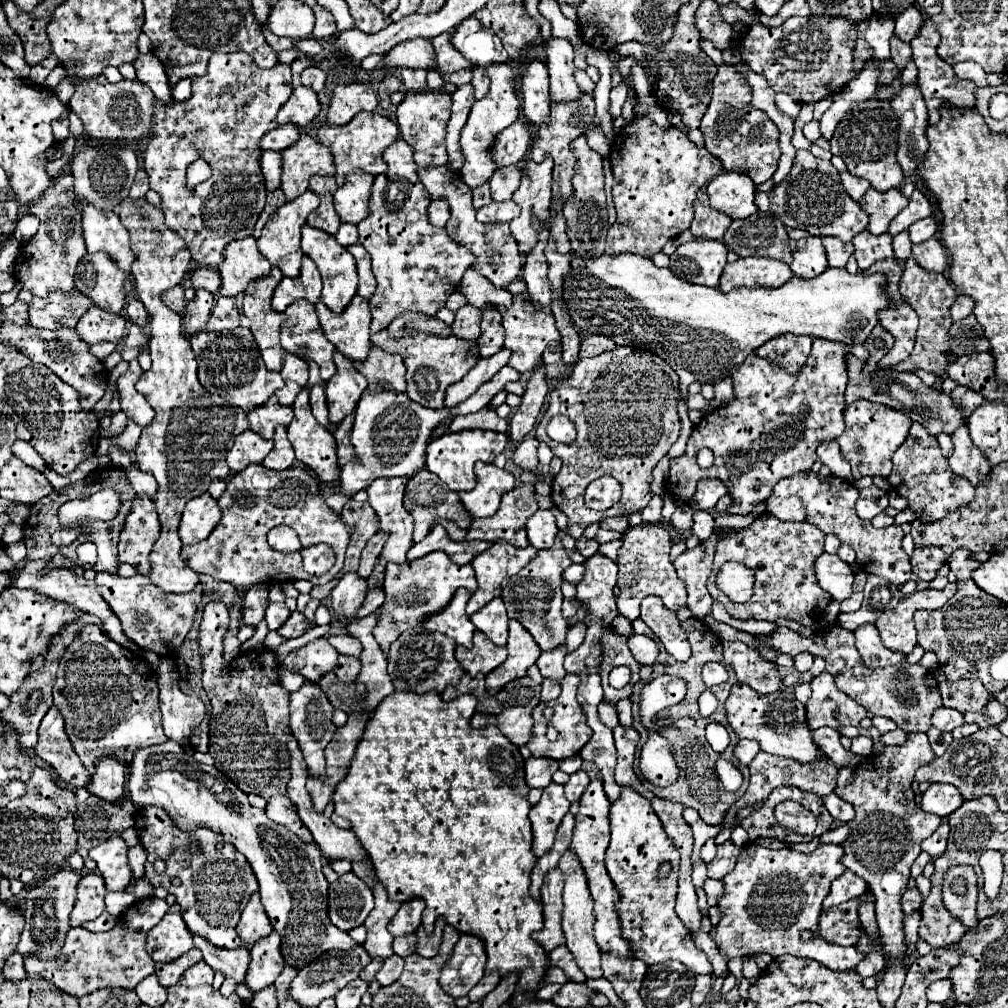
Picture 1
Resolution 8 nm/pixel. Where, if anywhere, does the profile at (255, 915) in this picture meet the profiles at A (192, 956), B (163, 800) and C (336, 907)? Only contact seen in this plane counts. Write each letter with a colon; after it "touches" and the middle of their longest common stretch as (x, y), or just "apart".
A: apart
B: touches (265, 911)
C: apart

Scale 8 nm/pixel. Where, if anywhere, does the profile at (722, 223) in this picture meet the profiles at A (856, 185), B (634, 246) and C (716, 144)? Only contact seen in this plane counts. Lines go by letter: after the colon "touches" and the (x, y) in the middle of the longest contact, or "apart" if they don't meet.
A: apart
B: touches (692, 206)
C: apart

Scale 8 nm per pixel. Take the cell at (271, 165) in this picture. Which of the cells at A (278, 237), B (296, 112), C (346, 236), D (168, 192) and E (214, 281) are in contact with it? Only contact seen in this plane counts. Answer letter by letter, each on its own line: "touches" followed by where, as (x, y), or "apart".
A: apart
B: apart
C: apart
D: touches (262, 172)
E: apart

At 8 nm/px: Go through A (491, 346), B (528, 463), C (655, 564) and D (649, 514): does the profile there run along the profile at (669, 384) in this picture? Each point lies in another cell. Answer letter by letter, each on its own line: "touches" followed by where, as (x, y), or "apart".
A: apart
B: touches (536, 437)
C: touches (613, 516)
D: touches (648, 503)

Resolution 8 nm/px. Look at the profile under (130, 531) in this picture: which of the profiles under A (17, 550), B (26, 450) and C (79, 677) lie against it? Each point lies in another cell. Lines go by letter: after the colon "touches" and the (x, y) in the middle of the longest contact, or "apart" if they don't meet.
A: apart
B: apart
C: apart

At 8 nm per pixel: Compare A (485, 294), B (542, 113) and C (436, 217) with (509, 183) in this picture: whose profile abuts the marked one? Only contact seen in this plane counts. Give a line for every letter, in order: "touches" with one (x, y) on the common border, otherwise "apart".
A: apart
B: apart
C: apart

